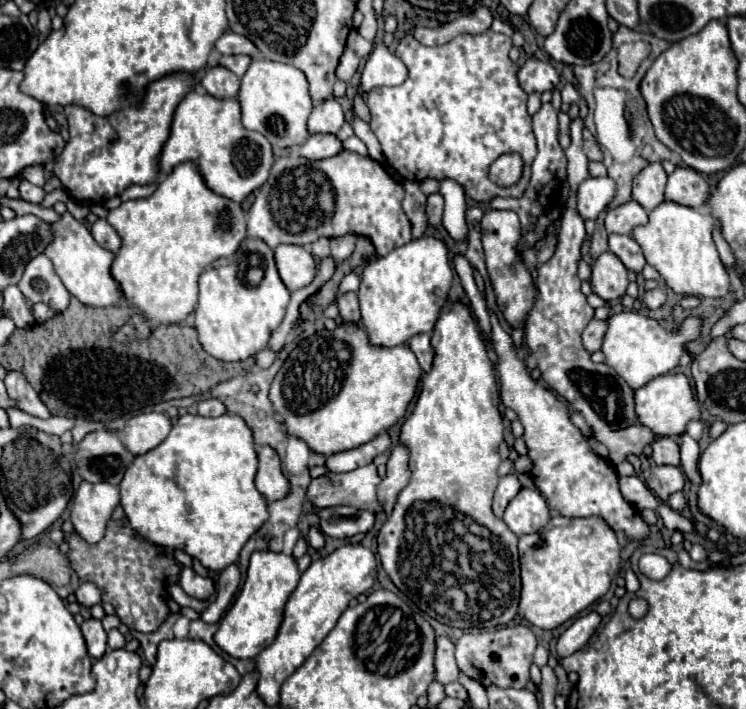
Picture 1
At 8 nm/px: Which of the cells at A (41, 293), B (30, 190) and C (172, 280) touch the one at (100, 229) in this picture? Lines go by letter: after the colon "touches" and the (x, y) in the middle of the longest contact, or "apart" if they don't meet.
A: apart
B: apart
C: touches (115, 231)

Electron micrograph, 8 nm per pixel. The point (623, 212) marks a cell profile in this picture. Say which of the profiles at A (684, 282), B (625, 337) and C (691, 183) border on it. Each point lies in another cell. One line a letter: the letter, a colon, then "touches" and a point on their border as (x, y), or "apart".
A: touches (641, 224)
B: apart
C: apart

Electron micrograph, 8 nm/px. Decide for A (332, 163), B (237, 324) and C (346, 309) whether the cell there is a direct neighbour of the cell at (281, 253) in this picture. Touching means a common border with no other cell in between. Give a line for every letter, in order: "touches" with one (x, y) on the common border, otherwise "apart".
A: touches (292, 244)
B: touches (278, 272)
C: apart

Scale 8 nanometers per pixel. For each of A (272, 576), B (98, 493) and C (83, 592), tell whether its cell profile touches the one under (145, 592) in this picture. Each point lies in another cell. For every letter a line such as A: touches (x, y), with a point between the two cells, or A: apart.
A: apart
B: touches (93, 543)
C: touches (96, 586)

